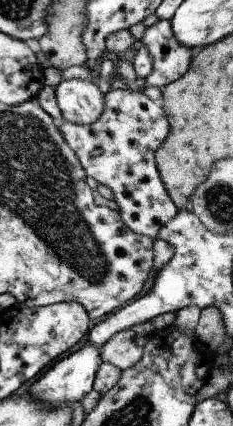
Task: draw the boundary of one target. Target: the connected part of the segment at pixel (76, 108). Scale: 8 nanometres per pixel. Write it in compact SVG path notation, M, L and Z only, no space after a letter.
M80 78L63 80L55 87L62 117L72 124L92 124L104 110L104 94L97 83Z

